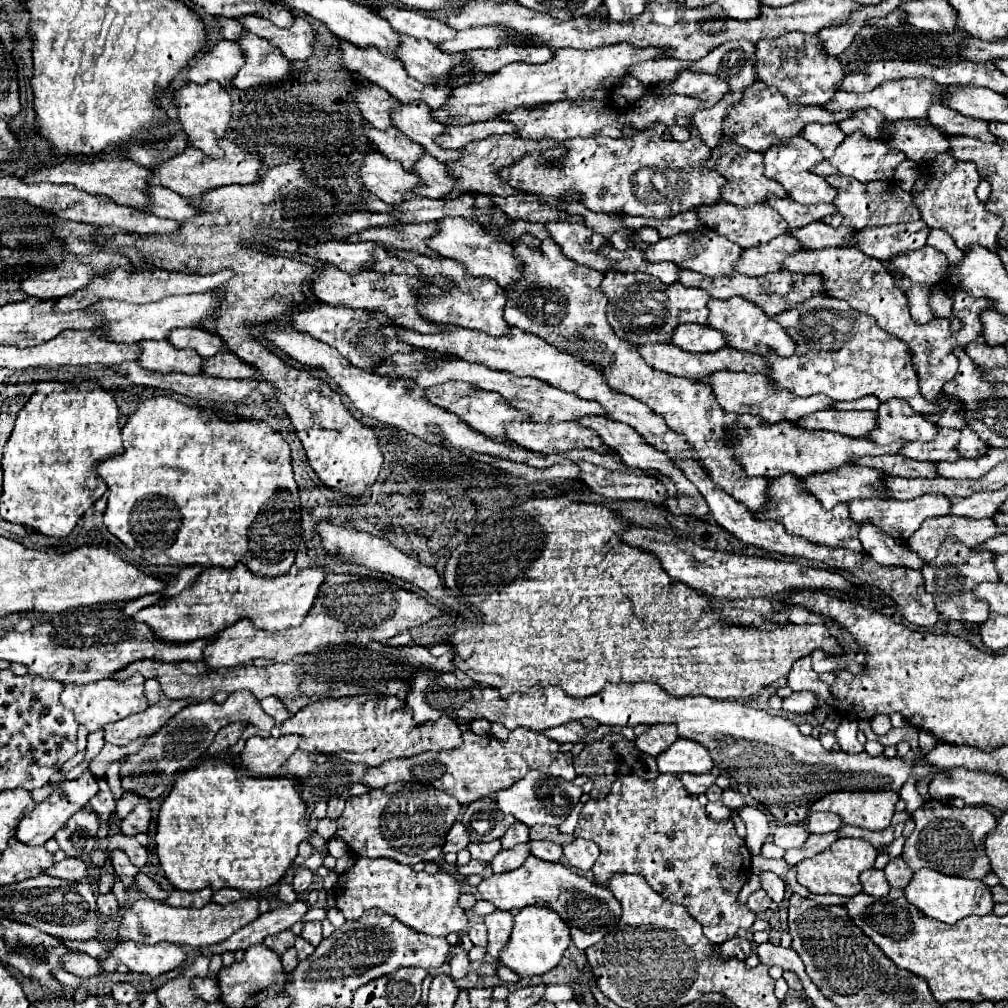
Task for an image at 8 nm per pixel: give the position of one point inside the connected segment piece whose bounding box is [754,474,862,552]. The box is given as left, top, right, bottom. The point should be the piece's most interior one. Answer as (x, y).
(801, 515)

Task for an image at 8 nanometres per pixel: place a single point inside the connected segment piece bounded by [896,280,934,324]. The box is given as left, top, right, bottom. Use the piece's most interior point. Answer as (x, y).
(917, 295)

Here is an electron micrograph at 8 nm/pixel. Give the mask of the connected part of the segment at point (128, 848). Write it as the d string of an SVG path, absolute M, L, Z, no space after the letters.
M116 834L116 836L110 838L108 850L114 850L114 848L124 850L124 852L128 854L130 862L132 862L138 870L146 864L146 848L140 846L134 838L128 838L128 836L124 836L124 834Z

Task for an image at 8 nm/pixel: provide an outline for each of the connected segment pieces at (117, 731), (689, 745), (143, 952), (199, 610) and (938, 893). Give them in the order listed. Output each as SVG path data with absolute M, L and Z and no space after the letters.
M160 700L141 713L104 726L104 740L116 746L125 746L134 738L150 737L188 704L190 700Z
M678 738L664 754L656 758L660 772L690 772L690 774L708 774L714 766L708 750L700 742Z
M118 942L102 960L104 972L116 972L118 964L126 964L132 972L142 972L152 978L178 968L186 960L186 952L178 944L158 942L158 944L138 944L138 942Z
M240 562L234 568L204 568L198 580L174 598L168 598L162 606L154 604L140 610L134 618L148 624L156 636L170 642L192 642L208 638L226 626L236 624L240 618L250 618L256 628L284 630L300 626L310 612L320 586L324 584L324 568L304 568L298 574L282 574L276 578L258 576L248 572Z
M918 870L912 880L908 882L908 886L904 888L904 896L910 904L914 904L916 908L920 908L926 916L940 920L944 924L956 924L960 918L972 916L972 914L990 914L994 900L990 894L990 888L980 882L980 880L966 880L966 878L958 878L958 876L946 876L940 874L936 870Z

